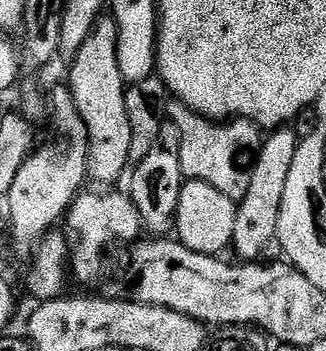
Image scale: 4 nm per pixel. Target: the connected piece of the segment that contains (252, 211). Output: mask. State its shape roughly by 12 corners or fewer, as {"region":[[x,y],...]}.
{"region":[[289,126],[262,139],[238,203],[231,252],[260,261],[277,239],[298,143]]}

